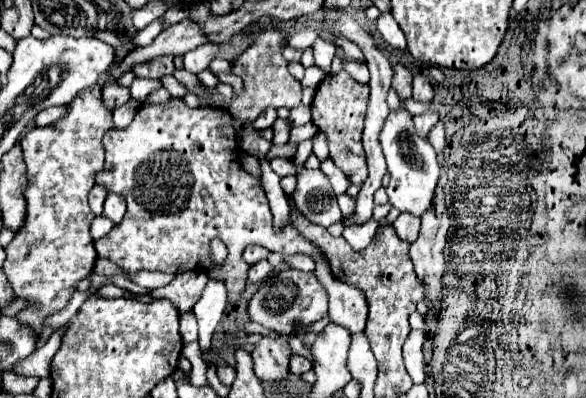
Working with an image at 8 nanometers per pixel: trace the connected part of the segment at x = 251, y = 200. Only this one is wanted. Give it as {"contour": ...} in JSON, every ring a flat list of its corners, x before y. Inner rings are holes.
{"contour":[[172,98,166,104,144,104,138,108,132,124,122,130,108,130,104,134,104,150,106,162,104,170,96,174,96,184,104,186,108,192,120,194,126,198,128,210,124,220,112,228,112,232,94,242,98,258,108,258,114,262,126,276,134,276,140,270,150,272,166,272,166,274,182,274,188,270,210,270,210,278,226,280,226,290,230,298,240,296,244,290,244,280,250,265,244,262,242,252,250,244,258,244,278,254,310,254,316,262,316,276,320,284,326,288,330,298,330,320,334,324,344,326,346,330,364,332,368,306,366,298,360,290,340,282,332,276,328,262,320,254,312,242,304,242,304,238,290,226,276,234,272,228,272,214,268,206,268,198,256,178,246,174,238,162,238,136,232,128,232,116,226,108,216,106,198,106,188,108,184,100],[220,238,228,246,228,258,222,266,214,268,210,262,210,240]]}

